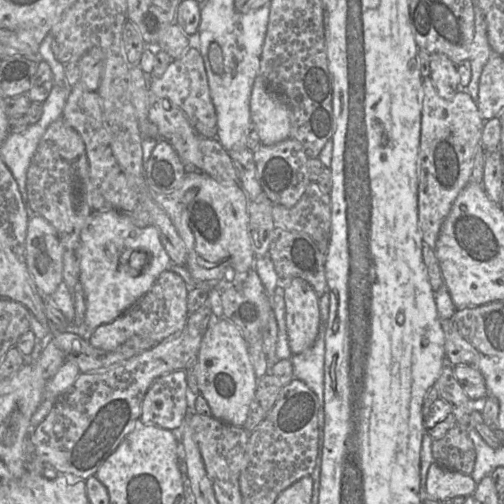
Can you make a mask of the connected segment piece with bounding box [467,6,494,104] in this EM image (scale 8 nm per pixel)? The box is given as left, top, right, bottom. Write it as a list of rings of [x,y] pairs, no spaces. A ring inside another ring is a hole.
[[[474,6],[475,10],[475,32],[470,48],[469,61],[471,64],[471,80],[467,85],[468,94],[477,104],[479,92],[479,80],[482,70],[490,55],[494,52],[488,42],[487,26],[483,12]]]

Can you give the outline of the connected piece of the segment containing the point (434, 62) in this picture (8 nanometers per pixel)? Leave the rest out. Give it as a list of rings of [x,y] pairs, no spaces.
[[[431,53],[430,78],[437,93],[445,99],[452,98],[458,91],[460,76],[457,65],[447,56]]]

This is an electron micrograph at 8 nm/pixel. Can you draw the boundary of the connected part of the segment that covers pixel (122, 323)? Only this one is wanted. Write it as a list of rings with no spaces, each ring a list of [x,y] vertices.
[[[165,270],[157,278],[151,289],[131,308],[114,321],[97,327],[89,343],[104,351],[113,351],[134,335],[150,337],[155,343],[186,329],[189,318],[187,298],[189,288],[184,279],[170,270]]]

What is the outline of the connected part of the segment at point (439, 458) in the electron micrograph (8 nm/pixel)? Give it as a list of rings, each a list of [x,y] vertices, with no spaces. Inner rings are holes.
[[[456,423],[442,437],[432,442],[434,461],[444,468],[471,475],[476,459],[476,451],[467,428]]]

